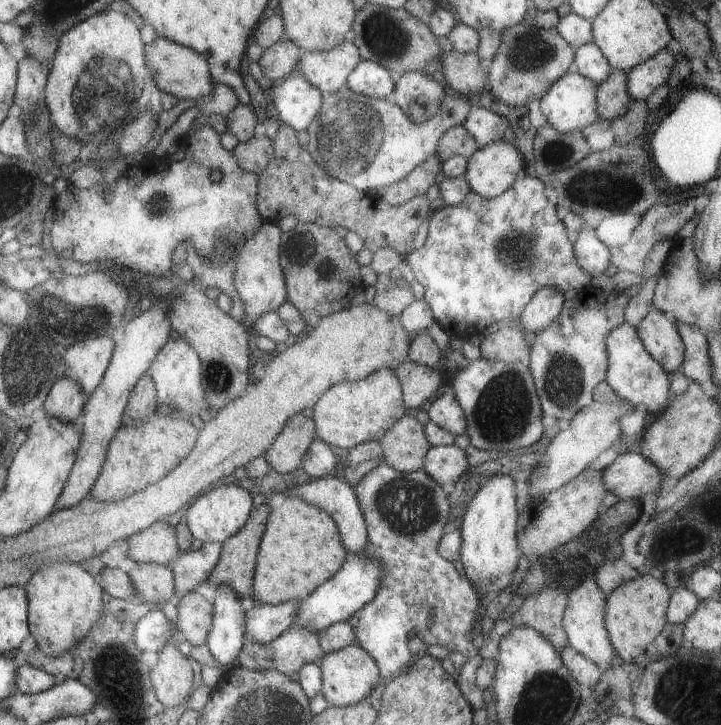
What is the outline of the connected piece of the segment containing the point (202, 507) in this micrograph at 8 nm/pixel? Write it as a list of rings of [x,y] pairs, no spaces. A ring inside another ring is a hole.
[[[220,484],[220,486],[212,486],[196,500],[193,500],[192,506],[185,508],[185,519],[191,535],[203,543],[223,543],[246,524],[254,508],[252,505],[253,498],[254,496],[250,491],[239,485]]]

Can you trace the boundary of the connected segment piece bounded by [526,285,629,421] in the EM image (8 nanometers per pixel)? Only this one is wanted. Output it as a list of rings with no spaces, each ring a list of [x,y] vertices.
[[[590,285],[579,290],[572,300],[565,300],[560,316],[547,329],[530,337],[531,349],[526,364],[533,376],[533,383],[544,414],[553,416],[557,420],[571,421],[578,411],[588,407],[593,401],[594,387],[605,380],[608,368],[606,335],[625,321],[623,314],[628,301],[628,296],[623,292],[606,292]]]

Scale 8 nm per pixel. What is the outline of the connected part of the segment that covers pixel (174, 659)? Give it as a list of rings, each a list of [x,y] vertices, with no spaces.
[[[166,643],[158,652],[157,661],[150,669],[151,686],[154,687],[155,696],[167,707],[175,707],[185,702],[192,694],[193,672],[192,660],[182,654],[174,643]]]

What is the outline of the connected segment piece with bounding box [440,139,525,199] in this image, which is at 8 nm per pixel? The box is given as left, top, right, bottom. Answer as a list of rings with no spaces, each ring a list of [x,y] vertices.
[[[500,139],[488,143],[482,148],[477,148],[470,157],[454,155],[446,159],[441,164],[441,176],[443,178],[454,178],[464,175],[466,182],[470,185],[470,190],[491,199],[502,194],[516,180],[516,174],[525,167],[524,158],[521,152],[506,140]]]

